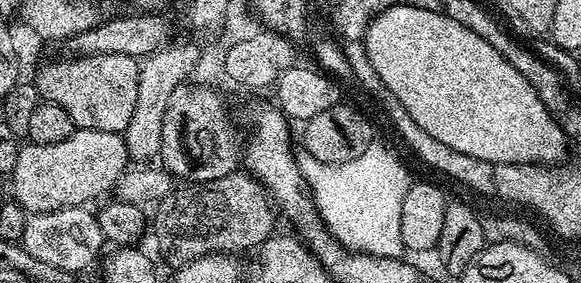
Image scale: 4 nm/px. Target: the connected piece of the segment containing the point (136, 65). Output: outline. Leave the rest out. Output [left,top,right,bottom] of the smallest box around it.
[34,54,140,135]

